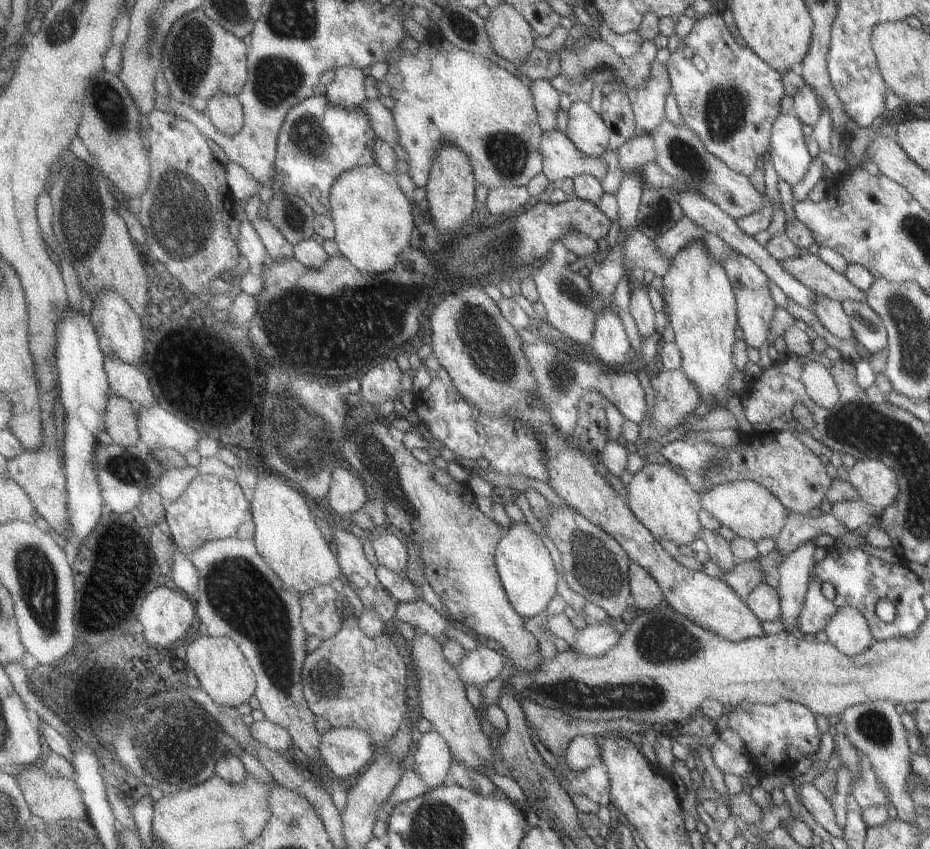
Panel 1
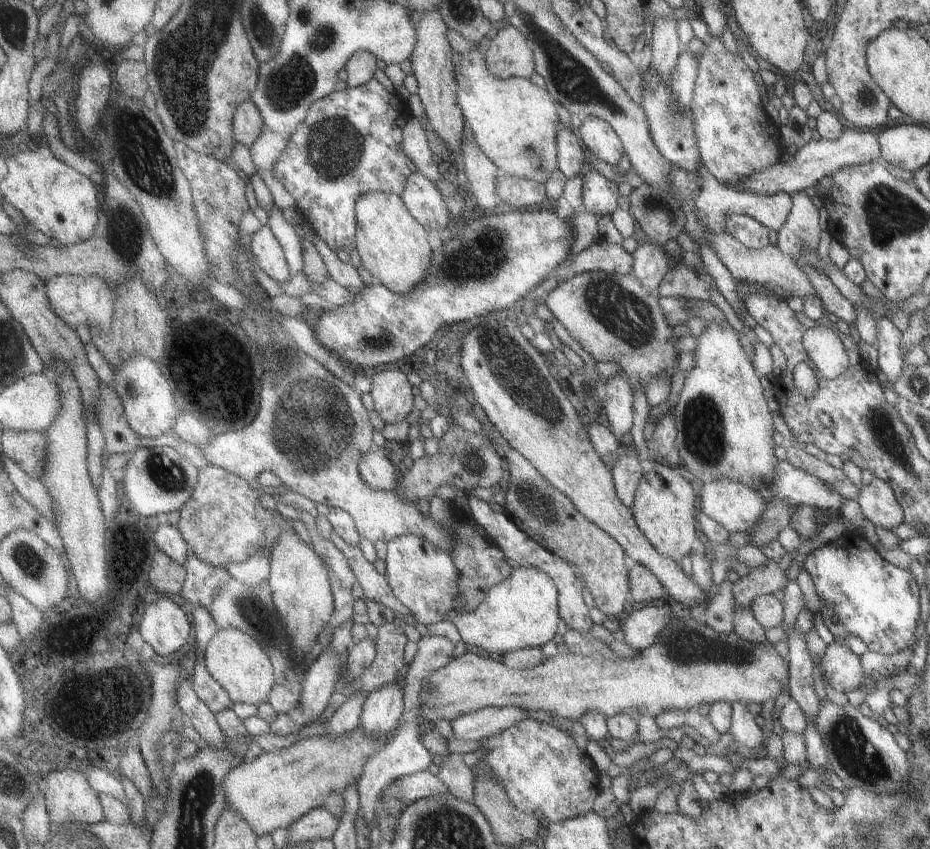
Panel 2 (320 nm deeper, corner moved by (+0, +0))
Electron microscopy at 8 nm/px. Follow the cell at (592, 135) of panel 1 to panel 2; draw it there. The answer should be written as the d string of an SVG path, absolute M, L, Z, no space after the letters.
M587 116L581 120L577 133L594 158L610 165L615 165L624 153L619 138L607 122Z

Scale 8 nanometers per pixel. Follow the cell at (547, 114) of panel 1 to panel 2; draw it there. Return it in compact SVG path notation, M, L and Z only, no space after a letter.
M557 124L556 133L556 169L565 178L576 176L583 163L580 144L575 135L563 124Z

